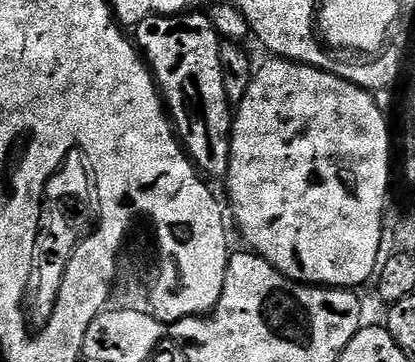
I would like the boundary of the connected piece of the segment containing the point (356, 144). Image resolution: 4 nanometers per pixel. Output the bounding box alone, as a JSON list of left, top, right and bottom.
[224,59,390,290]

